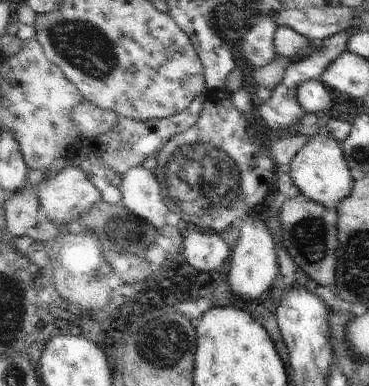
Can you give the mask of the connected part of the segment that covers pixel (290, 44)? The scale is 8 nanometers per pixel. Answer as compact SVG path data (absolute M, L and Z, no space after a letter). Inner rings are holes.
M279 25L274 32L274 51L276 56L289 59L297 57L298 61L311 57L321 45L292 30L291 27Z

